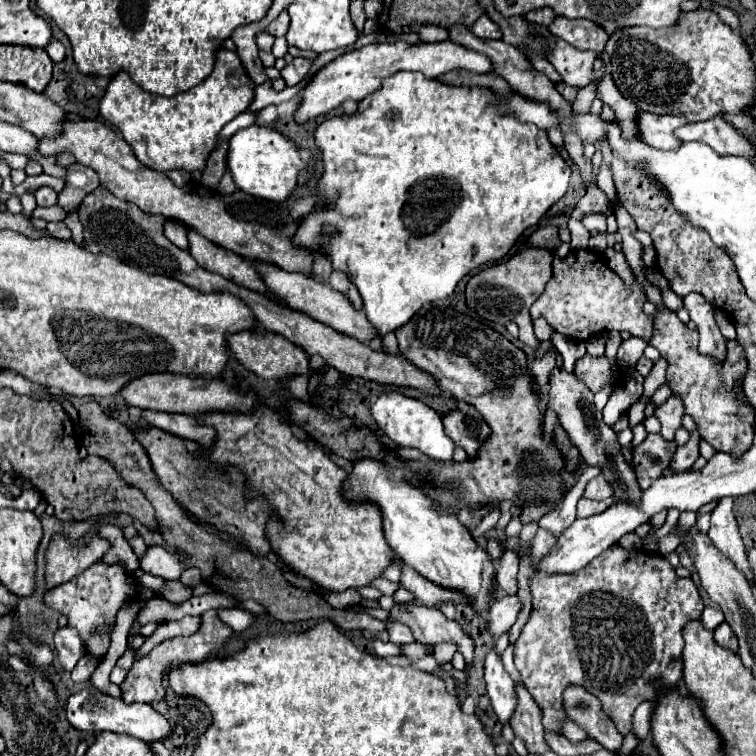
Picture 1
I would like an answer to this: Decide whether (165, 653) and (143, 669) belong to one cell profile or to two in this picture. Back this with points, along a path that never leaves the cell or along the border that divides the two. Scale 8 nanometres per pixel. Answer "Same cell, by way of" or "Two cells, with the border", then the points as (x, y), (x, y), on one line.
Same cell, by way of (155, 663)

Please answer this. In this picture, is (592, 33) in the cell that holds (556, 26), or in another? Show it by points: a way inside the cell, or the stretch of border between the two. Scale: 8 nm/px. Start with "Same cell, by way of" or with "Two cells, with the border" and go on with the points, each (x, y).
Same cell, by way of (586, 24)

